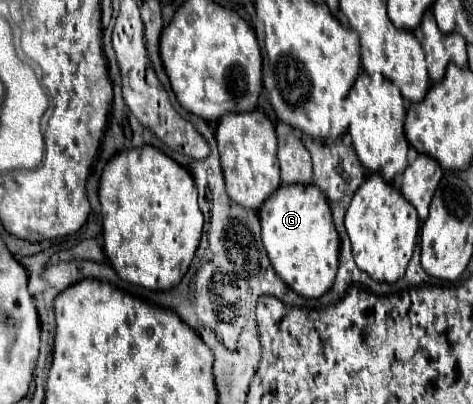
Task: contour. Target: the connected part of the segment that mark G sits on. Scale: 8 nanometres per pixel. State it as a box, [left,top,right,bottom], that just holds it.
[260,185,340,299]

